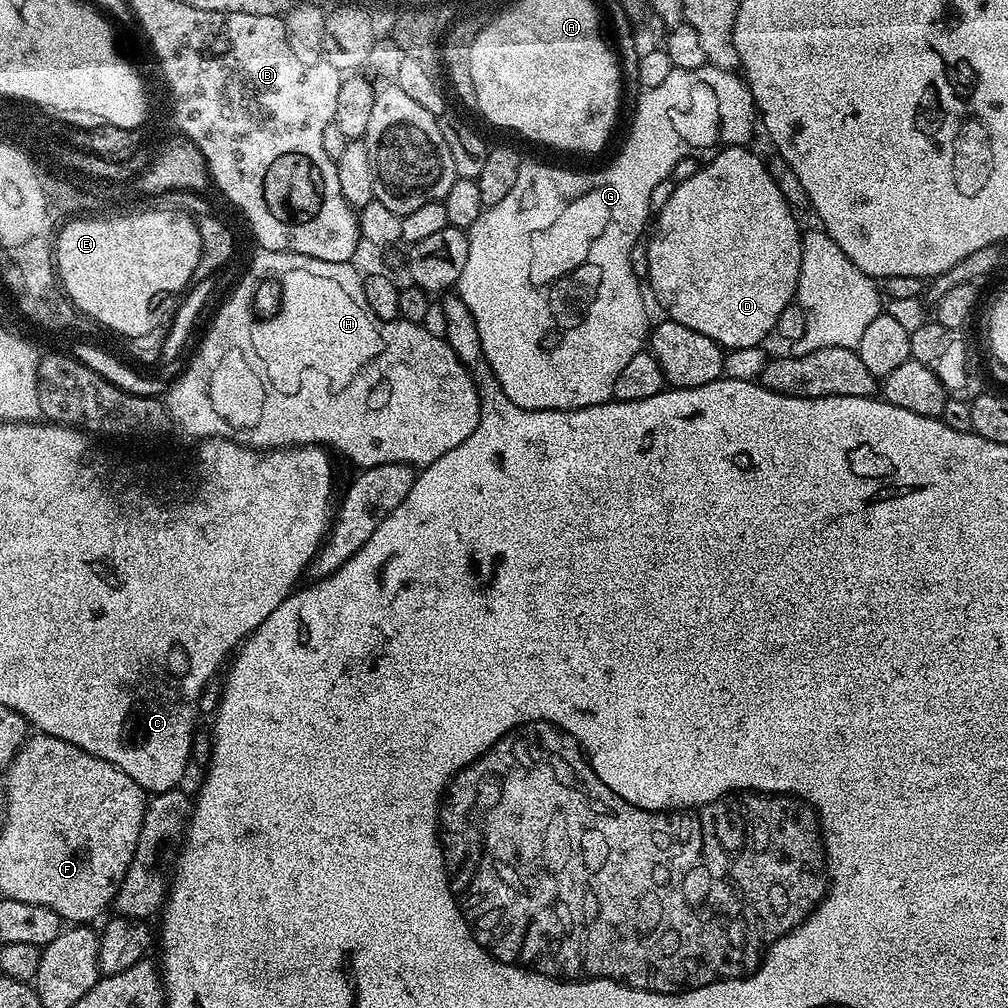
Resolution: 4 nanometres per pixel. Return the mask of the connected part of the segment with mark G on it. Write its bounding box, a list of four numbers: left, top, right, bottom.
[458,66,758,410]

